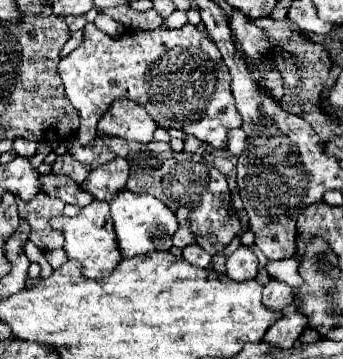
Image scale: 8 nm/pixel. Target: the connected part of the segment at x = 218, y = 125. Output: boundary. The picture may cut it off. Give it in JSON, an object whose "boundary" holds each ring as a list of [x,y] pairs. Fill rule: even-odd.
{"boundary":[[[88,23],[84,26],[84,36],[86,40],[82,42],[82,46],[62,58],[58,66],[66,96],[70,98],[74,108],[78,108],[80,114],[78,138],[82,140],[82,144],[88,144],[96,136],[98,118],[116,98],[128,98],[142,104],[154,118],[154,122],[158,122],[162,128],[178,128],[206,144],[212,144],[214,148],[226,146],[228,130],[238,128],[242,124],[240,112],[236,110],[234,96],[230,92],[230,74],[226,72],[222,56],[214,40],[210,40],[210,36],[206,34],[206,30],[198,30],[196,26],[186,24],[174,30],[126,30],[120,38],[110,38],[94,24]]]}

